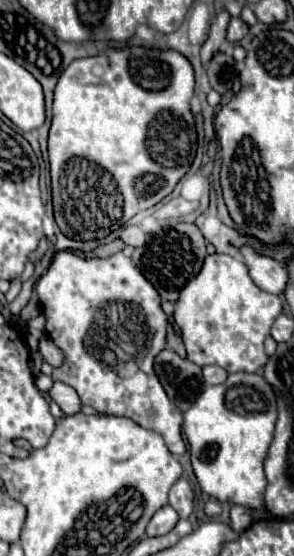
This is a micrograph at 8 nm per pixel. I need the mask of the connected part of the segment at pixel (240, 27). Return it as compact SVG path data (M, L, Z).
M231 18L229 28L227 28L227 40L229 42L239 42L247 34L247 24L241 18Z

